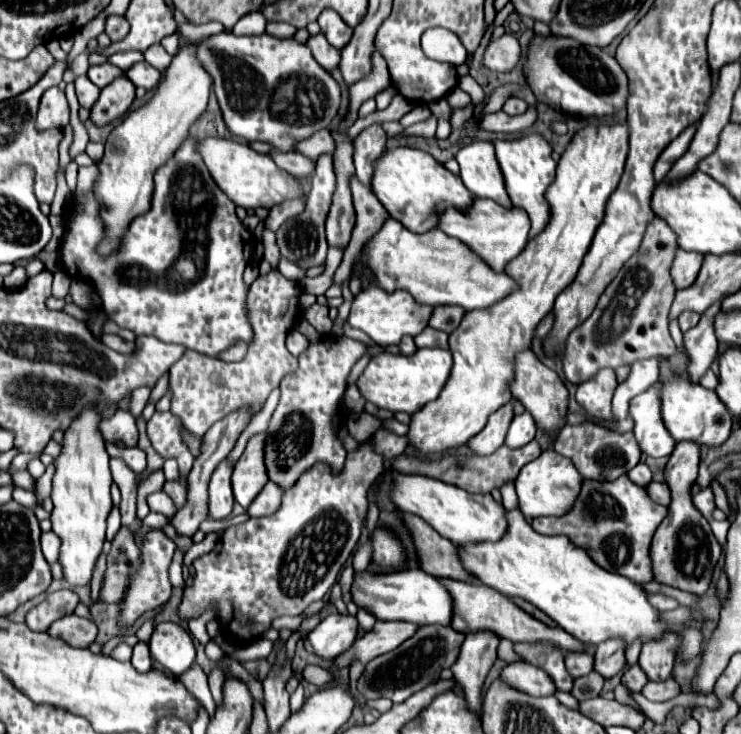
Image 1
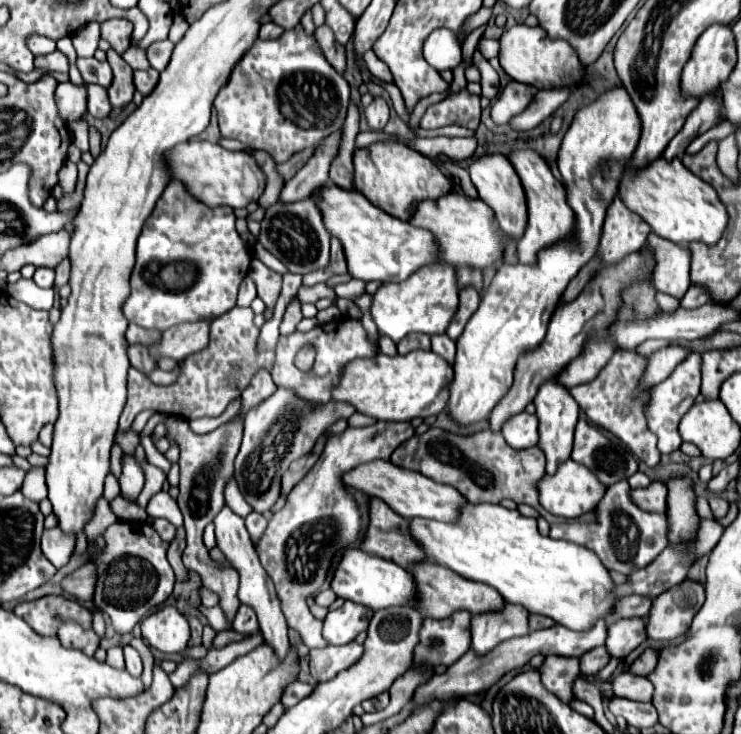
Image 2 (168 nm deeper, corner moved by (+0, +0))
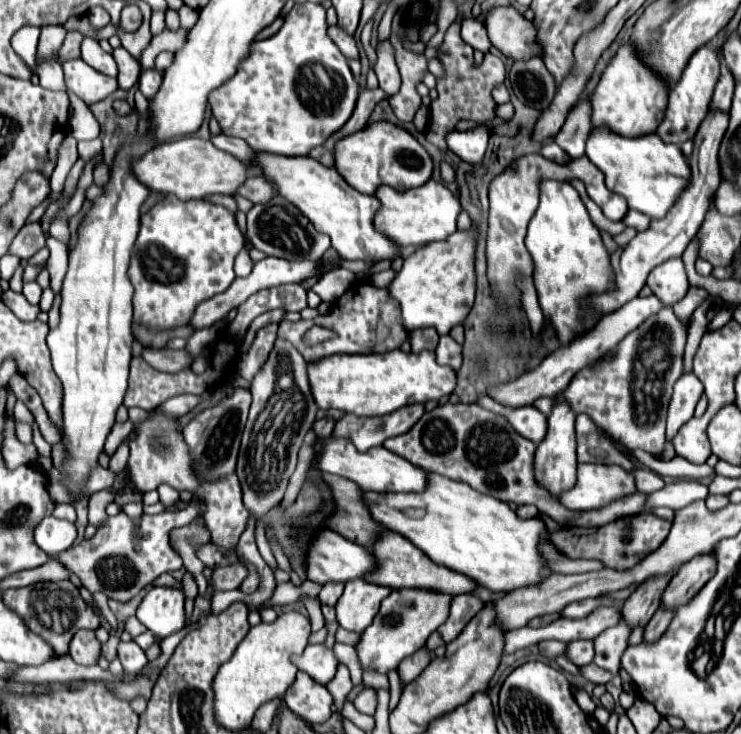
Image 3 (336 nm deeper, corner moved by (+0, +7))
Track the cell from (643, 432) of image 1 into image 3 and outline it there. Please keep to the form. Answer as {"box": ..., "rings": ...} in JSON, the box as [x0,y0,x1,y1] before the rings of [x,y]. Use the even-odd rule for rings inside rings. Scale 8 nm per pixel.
{"box":[667,374,703,438],"rings":[[[683,374],[673,390],[669,412],[667,412],[667,436],[673,438],[677,428],[691,420],[699,398],[703,396],[703,384],[695,374]]]}

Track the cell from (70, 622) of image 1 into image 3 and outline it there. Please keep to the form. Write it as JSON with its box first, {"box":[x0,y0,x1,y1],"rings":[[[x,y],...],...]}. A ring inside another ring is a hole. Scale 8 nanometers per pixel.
{"box":[69,630,101,666],"rings":[[[79,630],[71,640],[69,654],[73,656],[73,660],[77,664],[83,664],[83,666],[97,664],[99,656],[101,656],[101,644],[95,638],[95,632],[93,630]]]}

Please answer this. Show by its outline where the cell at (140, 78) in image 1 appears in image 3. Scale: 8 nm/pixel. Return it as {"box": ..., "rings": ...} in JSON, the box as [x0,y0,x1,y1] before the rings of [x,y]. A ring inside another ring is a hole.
{"box":[139,70,161,100],"rings":[[[143,70],[139,78],[139,90],[147,100],[153,100],[153,96],[161,88],[161,74],[157,70]]]}

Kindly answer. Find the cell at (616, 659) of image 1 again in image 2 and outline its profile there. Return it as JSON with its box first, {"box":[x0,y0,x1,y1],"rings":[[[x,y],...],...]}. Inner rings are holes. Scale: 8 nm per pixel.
{"box":[607,619,647,659],"rings":[[[619,619],[613,621],[607,629],[607,651],[611,657],[625,659],[629,653],[633,653],[641,643],[647,641],[645,635],[645,619]]]}

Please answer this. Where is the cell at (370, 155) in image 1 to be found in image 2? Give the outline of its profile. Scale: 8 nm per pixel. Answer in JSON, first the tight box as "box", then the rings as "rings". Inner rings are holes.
{"box":[363,99,389,131],"rings":[[[373,99],[373,103],[363,111],[371,131],[381,131],[389,119],[389,105],[385,99]]]}

